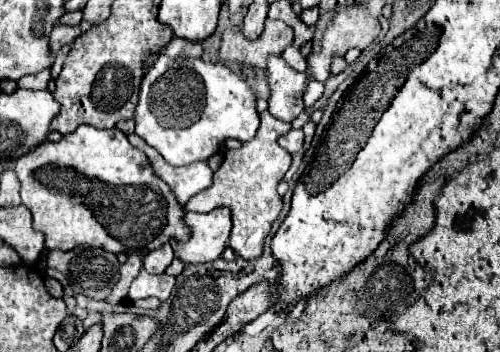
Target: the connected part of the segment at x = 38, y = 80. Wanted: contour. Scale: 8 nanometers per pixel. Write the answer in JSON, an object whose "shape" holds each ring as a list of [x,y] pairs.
{"shape":[[[49,70],[45,72],[39,72],[39,74],[31,74],[31,76],[25,76],[17,82],[17,86],[21,88],[29,88],[29,90],[45,90],[47,84],[49,84]]]}

